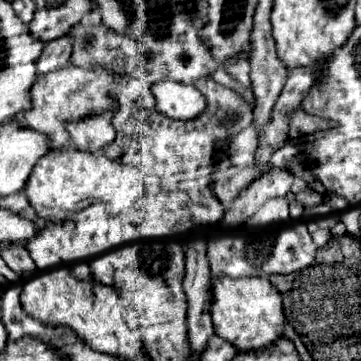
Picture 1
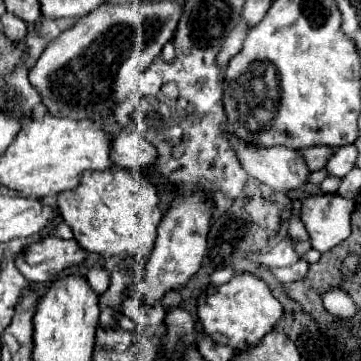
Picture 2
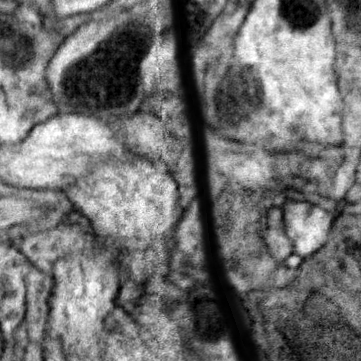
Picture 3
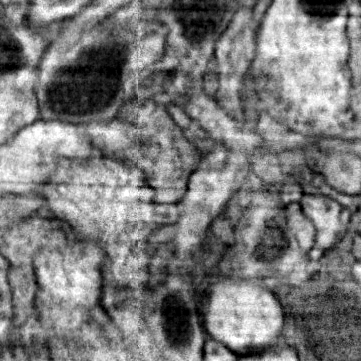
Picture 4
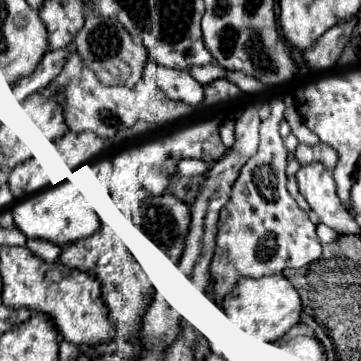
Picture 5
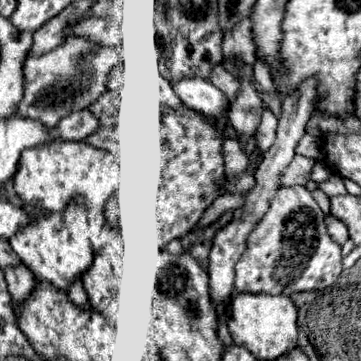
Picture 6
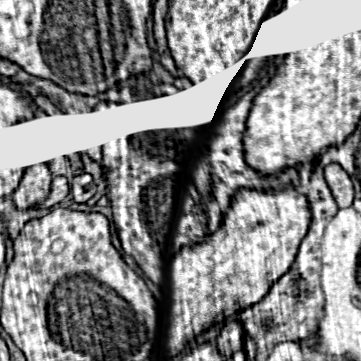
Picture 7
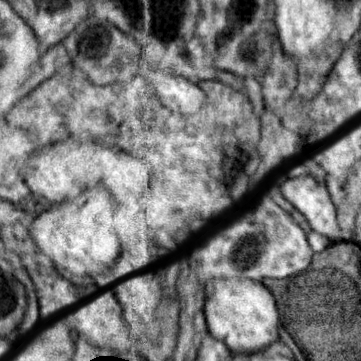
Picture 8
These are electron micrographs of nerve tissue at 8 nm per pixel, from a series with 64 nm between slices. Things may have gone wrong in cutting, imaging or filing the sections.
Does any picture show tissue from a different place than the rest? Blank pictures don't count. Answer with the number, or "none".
7

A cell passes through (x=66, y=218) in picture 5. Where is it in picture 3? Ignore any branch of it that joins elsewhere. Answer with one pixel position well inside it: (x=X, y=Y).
(x=85, y=294)

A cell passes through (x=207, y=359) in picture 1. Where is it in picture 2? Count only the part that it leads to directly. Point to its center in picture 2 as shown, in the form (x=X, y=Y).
(x=218, y=356)

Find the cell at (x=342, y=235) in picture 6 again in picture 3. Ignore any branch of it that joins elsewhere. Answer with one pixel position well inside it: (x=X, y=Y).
(x=279, y=244)

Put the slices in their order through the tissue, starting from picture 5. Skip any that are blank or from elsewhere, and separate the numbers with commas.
5, 8, 1, 6, 4, 3, 2

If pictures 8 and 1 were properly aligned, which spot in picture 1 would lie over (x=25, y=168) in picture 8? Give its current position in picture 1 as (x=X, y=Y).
(x=23, y=175)

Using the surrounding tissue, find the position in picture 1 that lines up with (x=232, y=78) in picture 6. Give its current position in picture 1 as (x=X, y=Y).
(x=224, y=87)

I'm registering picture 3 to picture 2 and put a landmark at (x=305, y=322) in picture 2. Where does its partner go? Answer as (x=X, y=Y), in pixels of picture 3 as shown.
(x=280, y=329)

